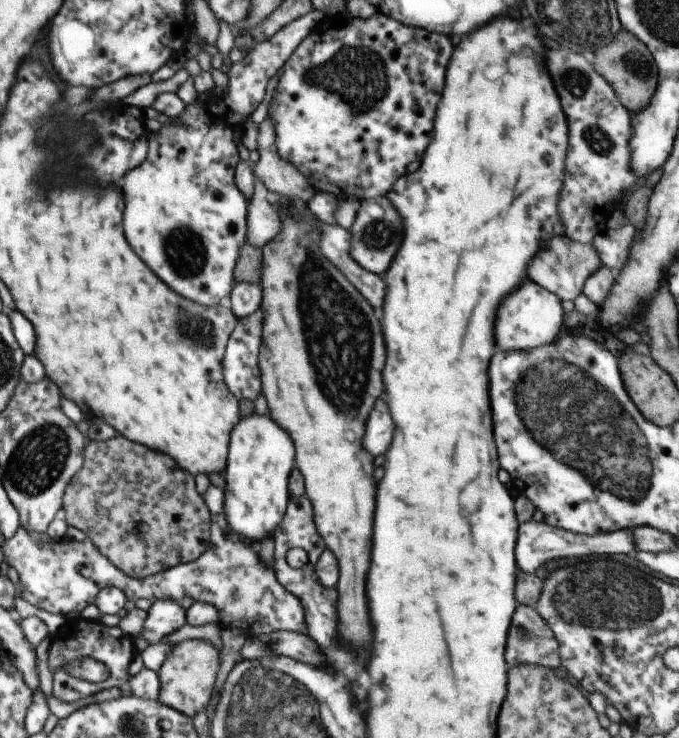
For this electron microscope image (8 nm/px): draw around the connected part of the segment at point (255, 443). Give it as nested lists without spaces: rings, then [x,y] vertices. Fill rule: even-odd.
[[[256,412],[241,417],[229,436],[229,453],[223,478],[226,482],[225,515],[229,527],[252,546],[281,524],[288,501],[288,476],[294,468],[294,444],[286,430],[269,415]]]

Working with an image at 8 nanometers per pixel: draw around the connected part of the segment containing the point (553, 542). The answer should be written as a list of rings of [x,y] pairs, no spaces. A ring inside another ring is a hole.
[[[534,521],[519,524],[518,540],[516,540],[516,562],[520,570],[525,573],[534,573],[548,560],[556,558],[582,558],[588,554],[628,554],[634,556],[637,554],[635,544],[632,538],[631,529],[622,529],[621,531],[612,531],[609,533],[596,533],[592,536],[585,534],[574,534],[569,530],[559,529],[548,524],[546,521]]]

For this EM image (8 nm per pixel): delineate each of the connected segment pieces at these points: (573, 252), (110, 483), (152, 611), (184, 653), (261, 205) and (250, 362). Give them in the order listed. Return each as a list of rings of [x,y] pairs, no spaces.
[[[566,235],[549,238],[528,264],[528,279],[562,300],[572,300],[583,292],[586,279],[600,266],[601,260],[591,244],[573,241]]]
[[[118,435],[106,441],[90,441],[84,450],[84,466],[70,479],[64,491],[65,520],[70,527],[77,528],[99,548],[99,551],[110,559],[123,573],[137,579],[155,575],[170,567],[178,566],[182,563],[192,562],[200,558],[210,546],[210,529],[213,527],[212,518],[202,496],[196,491],[194,477],[185,470],[182,470],[177,462],[174,462],[170,455],[160,451],[152,450],[150,447],[140,443],[132,442],[130,439]]]
[[[159,600],[151,604],[147,611],[141,637],[150,644],[160,642],[182,628],[187,623],[187,612],[182,609],[181,604],[169,600]]]
[[[190,639],[174,644],[157,672],[160,681],[157,701],[192,719],[210,702],[219,666],[220,650],[207,642]]]
[[[255,176],[255,193],[247,206],[246,243],[253,247],[263,246],[282,230],[278,212],[274,208],[276,206],[274,206],[271,200],[269,190]]]
[[[263,310],[253,312],[246,318],[238,319],[234,332],[230,335],[226,352],[222,361],[224,382],[230,392],[238,399],[251,401],[262,393],[261,372],[259,369],[259,354],[262,346]]]

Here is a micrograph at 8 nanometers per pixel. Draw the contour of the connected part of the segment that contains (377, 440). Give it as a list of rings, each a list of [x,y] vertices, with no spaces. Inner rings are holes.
[[[380,398],[368,418],[366,424],[366,436],[364,436],[364,448],[370,450],[372,456],[384,454],[390,448],[394,436],[394,422],[390,418],[386,402]]]

